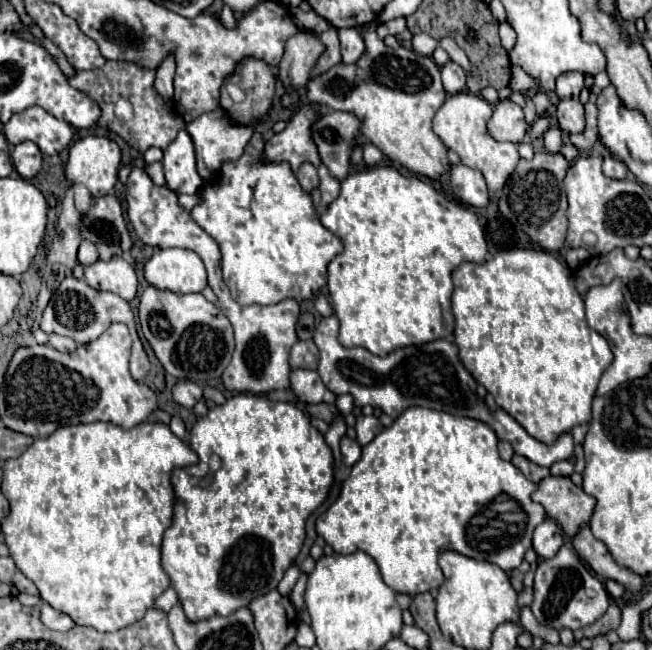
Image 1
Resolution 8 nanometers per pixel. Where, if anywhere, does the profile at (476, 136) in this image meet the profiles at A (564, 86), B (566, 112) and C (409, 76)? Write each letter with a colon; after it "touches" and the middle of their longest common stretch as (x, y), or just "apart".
A: apart
B: apart
C: touches (432, 125)

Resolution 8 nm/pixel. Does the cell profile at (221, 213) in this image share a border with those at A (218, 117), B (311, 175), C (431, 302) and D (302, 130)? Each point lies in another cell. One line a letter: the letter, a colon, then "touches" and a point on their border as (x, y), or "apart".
A: touches (238, 158)
B: touches (300, 184)
C: touches (337, 238)
D: touches (274, 162)

